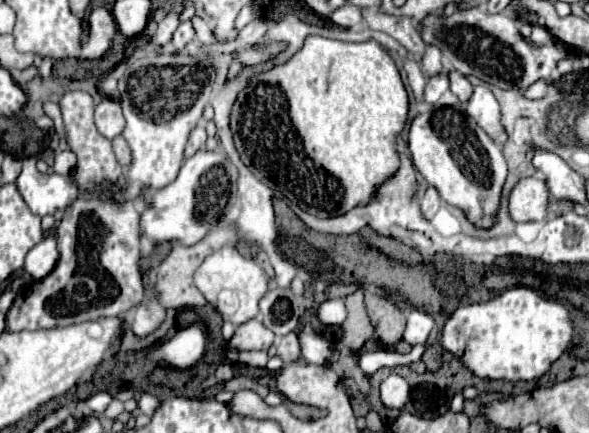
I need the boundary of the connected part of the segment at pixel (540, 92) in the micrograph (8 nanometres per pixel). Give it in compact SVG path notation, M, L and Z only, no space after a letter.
M541 80L541 82L535 82L527 92L523 92L527 98L543 98L545 92L549 88L549 82L547 80Z

